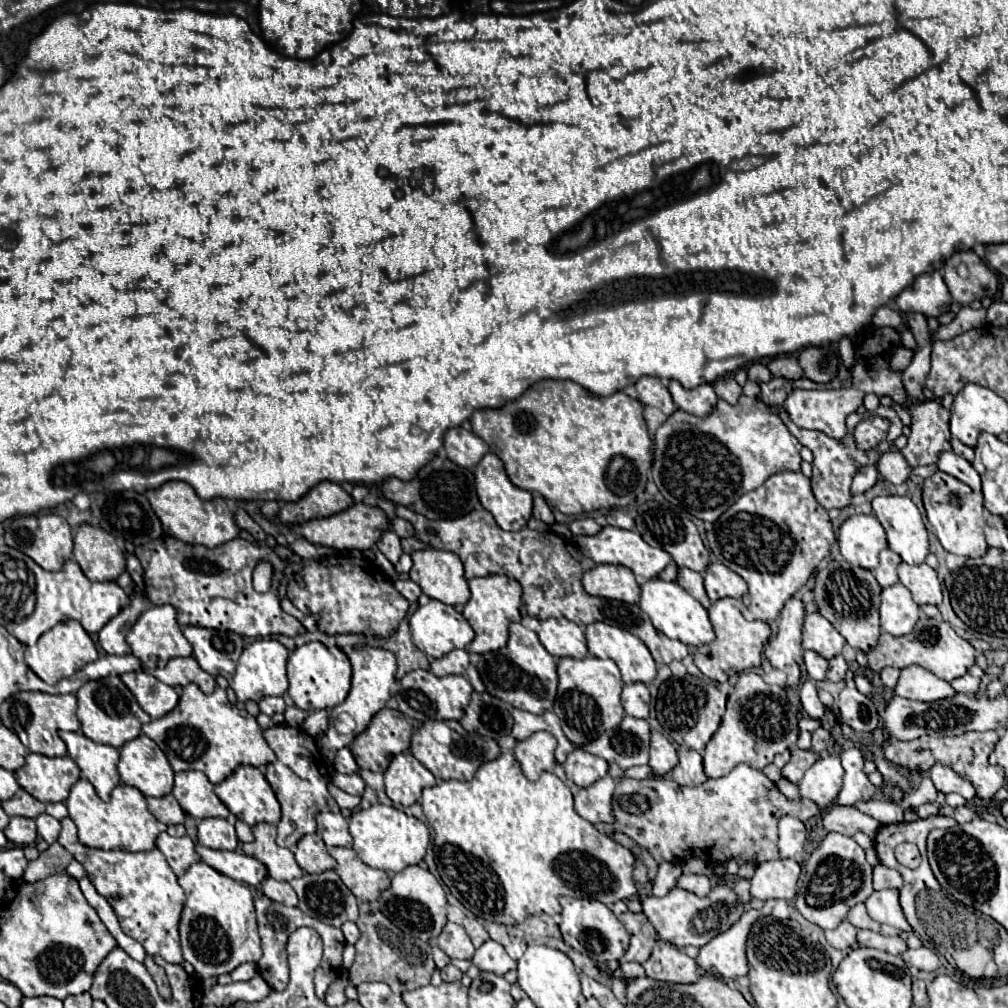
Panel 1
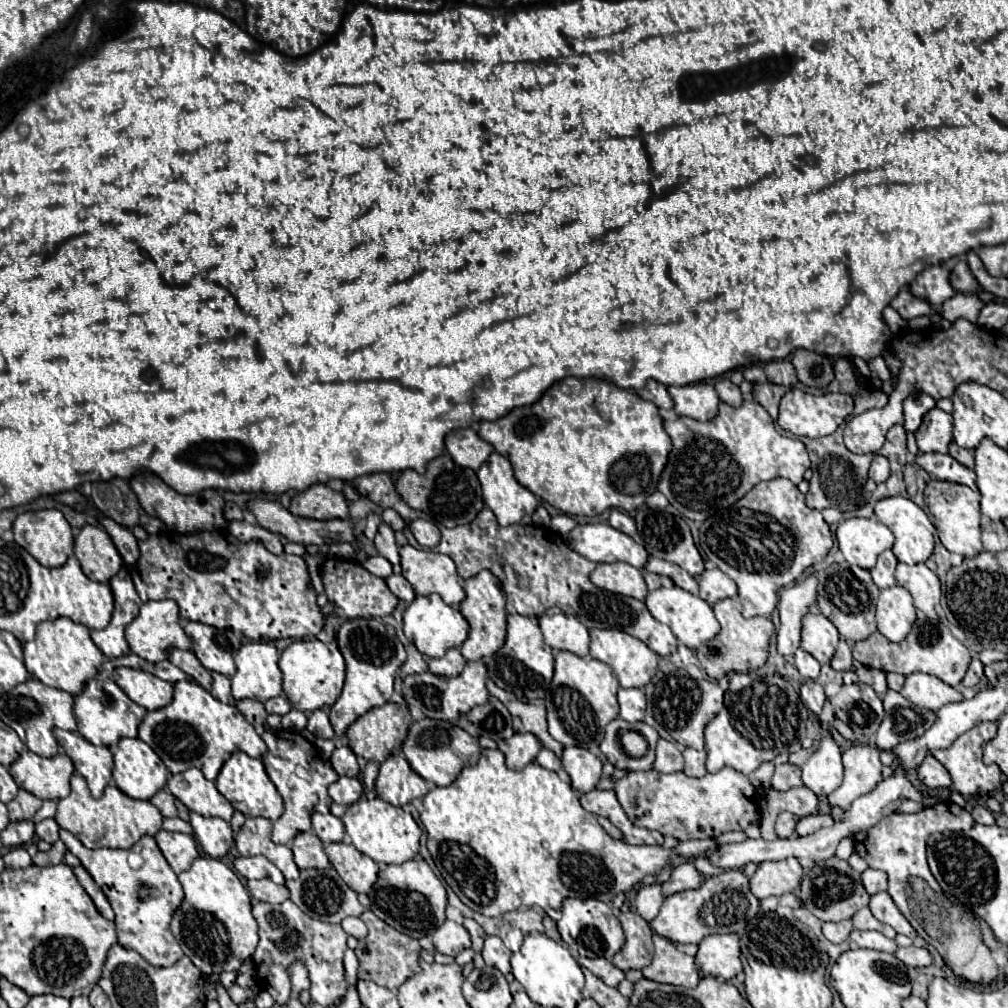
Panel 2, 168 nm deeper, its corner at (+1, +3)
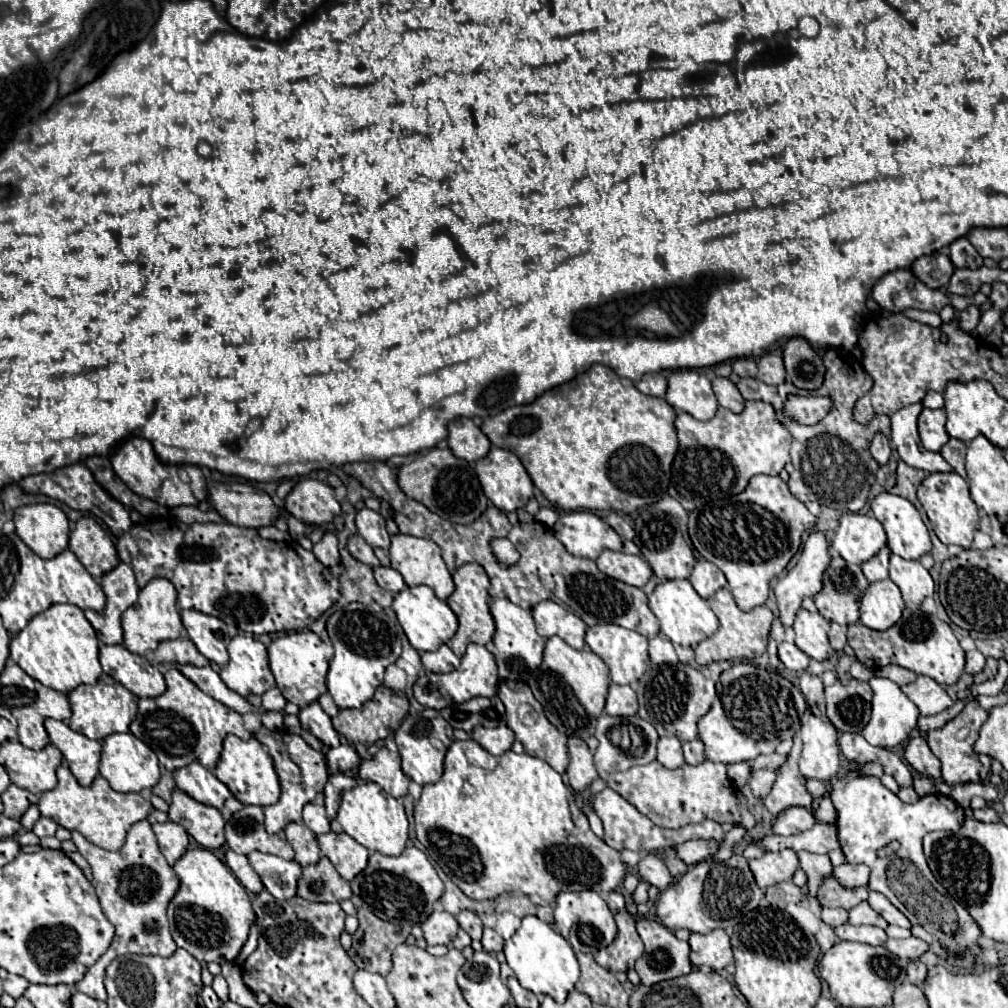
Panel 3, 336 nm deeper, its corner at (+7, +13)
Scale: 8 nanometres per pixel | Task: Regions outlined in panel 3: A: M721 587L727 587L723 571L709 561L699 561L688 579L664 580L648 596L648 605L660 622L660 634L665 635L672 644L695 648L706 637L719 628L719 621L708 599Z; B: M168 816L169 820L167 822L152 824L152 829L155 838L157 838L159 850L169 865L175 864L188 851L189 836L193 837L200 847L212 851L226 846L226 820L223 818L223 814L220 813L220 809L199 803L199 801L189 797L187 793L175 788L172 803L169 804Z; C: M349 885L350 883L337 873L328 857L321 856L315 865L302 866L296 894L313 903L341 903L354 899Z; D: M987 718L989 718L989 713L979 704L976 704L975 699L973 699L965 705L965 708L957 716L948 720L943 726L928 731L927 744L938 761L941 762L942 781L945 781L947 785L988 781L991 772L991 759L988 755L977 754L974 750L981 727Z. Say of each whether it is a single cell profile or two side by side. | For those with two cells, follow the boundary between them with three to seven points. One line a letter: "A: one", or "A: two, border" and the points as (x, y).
A: two, border (688, 579), (692, 588), (707, 600)
B: two, border (169, 820), (179, 824), (190, 835)
C: one
D: one

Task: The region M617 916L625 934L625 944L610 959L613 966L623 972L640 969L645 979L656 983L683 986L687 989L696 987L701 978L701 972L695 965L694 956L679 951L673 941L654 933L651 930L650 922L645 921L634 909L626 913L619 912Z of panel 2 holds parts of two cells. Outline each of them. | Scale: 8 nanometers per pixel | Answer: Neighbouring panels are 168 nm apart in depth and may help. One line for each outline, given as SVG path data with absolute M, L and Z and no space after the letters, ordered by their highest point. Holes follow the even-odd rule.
M634 909L626 913L617 913L623 932L625 944L610 959L611 964L626 972L629 970L643 970L651 964L654 955L654 945L650 922L645 921Z
M657 933L652 940L654 955L651 964L643 968L643 977L656 983L695 988L701 972L695 965L694 956L679 951L673 941Z

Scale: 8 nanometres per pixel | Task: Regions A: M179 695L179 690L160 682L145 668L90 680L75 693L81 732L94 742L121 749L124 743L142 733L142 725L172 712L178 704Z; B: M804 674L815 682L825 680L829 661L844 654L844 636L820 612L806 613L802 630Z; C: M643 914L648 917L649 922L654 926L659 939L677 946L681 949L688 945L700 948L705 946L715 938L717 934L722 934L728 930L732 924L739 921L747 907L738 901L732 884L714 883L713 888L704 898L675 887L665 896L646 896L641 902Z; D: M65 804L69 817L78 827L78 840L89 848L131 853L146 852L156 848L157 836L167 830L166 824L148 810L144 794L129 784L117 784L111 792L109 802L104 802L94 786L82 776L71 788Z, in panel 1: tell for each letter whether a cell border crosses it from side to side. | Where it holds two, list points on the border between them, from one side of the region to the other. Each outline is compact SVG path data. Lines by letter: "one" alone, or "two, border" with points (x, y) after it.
A: two, border (120, 675), (119, 678), (135, 697), (141, 708), (151, 718)
B: two, border (804, 650), (813, 649), (829, 660)
C: one
D: one

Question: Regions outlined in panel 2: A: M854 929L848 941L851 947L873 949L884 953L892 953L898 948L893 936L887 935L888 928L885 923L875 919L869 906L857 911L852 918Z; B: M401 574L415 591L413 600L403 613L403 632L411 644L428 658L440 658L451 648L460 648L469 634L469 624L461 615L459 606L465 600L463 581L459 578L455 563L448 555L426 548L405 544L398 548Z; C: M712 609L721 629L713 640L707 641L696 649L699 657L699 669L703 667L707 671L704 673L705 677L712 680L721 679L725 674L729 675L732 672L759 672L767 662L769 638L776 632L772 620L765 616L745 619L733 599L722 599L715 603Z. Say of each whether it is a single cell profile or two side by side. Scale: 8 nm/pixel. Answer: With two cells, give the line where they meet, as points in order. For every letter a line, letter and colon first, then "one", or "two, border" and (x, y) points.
A: two, border (854, 928), (879, 930), (886, 934)
B: two, border (416, 596), (436, 593), (444, 602), (458, 608)
C: one

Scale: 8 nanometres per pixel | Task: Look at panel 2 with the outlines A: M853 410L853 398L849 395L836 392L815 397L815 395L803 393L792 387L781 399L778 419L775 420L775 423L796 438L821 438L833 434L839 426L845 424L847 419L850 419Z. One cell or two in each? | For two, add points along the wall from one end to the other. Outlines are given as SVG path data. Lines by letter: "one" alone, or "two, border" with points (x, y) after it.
A: one

